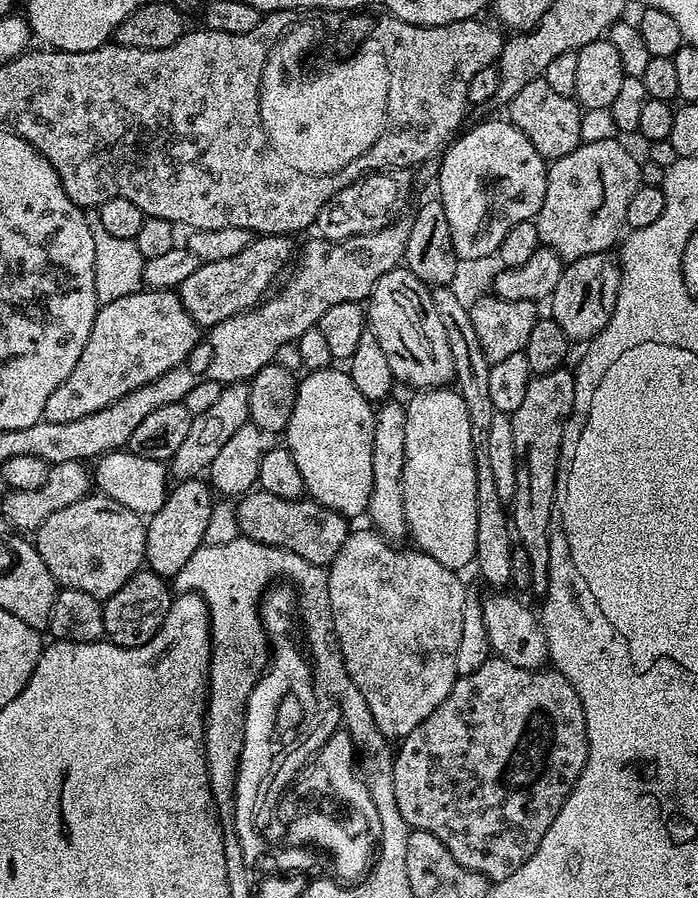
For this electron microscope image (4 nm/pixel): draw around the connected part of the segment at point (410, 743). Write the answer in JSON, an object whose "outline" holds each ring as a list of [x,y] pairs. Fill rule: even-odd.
{"outline":[[[489,658],[474,670],[474,674],[457,678],[442,706],[399,741],[392,757],[394,798],[409,829],[434,834],[438,842],[454,854],[454,862],[466,866],[466,870],[482,874],[489,882],[505,880],[514,874],[514,870],[524,867],[534,850],[538,850],[542,834],[550,830],[550,822],[558,818],[558,810],[562,810],[570,790],[578,782],[586,766],[587,753],[582,702],[568,679],[552,670],[523,668],[499,658]],[[476,703],[489,704],[496,712],[489,714],[485,724],[477,726],[475,740],[464,711]],[[475,744],[480,748],[504,748],[505,754],[512,756],[512,768],[506,769],[501,776],[496,772],[468,768],[467,748]]]}

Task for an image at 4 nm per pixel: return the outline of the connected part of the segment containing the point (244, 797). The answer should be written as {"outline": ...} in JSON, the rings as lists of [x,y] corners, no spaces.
{"outline":[[[270,662],[264,673],[261,673],[259,681],[251,691],[250,698],[247,700],[247,710],[244,715],[244,734],[243,748],[240,751],[239,770],[236,772],[235,782],[235,802],[232,805],[234,817],[232,823],[238,830],[238,840],[242,847],[243,862],[249,868],[255,867],[257,861],[261,861],[260,840],[256,840],[255,830],[252,830],[250,817],[248,814],[253,812],[251,806],[254,798],[254,786],[256,780],[262,774],[265,766],[260,764],[264,756],[268,756],[268,732],[276,732],[276,723],[274,722],[274,712],[276,712],[277,701],[280,700],[280,664]]]}

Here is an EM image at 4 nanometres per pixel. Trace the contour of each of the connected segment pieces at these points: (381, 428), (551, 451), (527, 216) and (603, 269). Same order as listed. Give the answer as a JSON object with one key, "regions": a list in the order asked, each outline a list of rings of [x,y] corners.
{"regions":[[[[389,398],[375,409],[374,446],[370,463],[374,465],[374,486],[368,503],[367,519],[371,527],[389,542],[400,542],[408,536],[406,510],[402,502],[402,470],[406,466],[406,407]]],[[[567,367],[559,368],[553,372],[547,372],[541,376],[533,375],[530,386],[526,386],[526,398],[522,402],[522,406],[518,406],[518,410],[510,413],[512,417],[512,425],[514,426],[514,454],[516,455],[516,488],[510,497],[510,525],[511,531],[514,533],[518,546],[522,550],[526,550],[527,557],[530,558],[531,573],[533,574],[533,584],[531,595],[536,598],[543,598],[548,592],[548,571],[550,570],[550,534],[552,533],[552,510],[556,506],[556,479],[560,473],[560,451],[562,450],[562,438],[564,437],[565,428],[569,427],[568,418],[574,412],[574,398],[578,394],[578,381]]],[[[507,119],[484,120],[472,129],[461,131],[443,149],[438,160],[438,181],[440,192],[438,199],[446,210],[446,222],[450,222],[450,238],[454,242],[454,250],[459,259],[495,257],[502,246],[502,238],[518,222],[535,220],[542,206],[542,198],[546,194],[546,178],[548,164],[534,150],[530,138],[522,134]]],[[[611,251],[573,260],[565,267],[562,278],[558,278],[558,286],[554,286],[554,294],[550,297],[551,319],[562,326],[569,341],[591,342],[610,322],[614,314],[614,302],[618,300],[619,287],[620,262]]]]}

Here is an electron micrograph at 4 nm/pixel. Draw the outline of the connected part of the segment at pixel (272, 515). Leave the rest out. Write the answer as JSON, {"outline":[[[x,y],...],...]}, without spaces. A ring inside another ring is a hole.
{"outline":[[[253,490],[239,497],[236,513],[243,539],[285,548],[306,558],[306,562],[321,566],[332,563],[350,531],[349,521],[341,512],[330,510],[311,498],[287,500],[269,492]]]}

